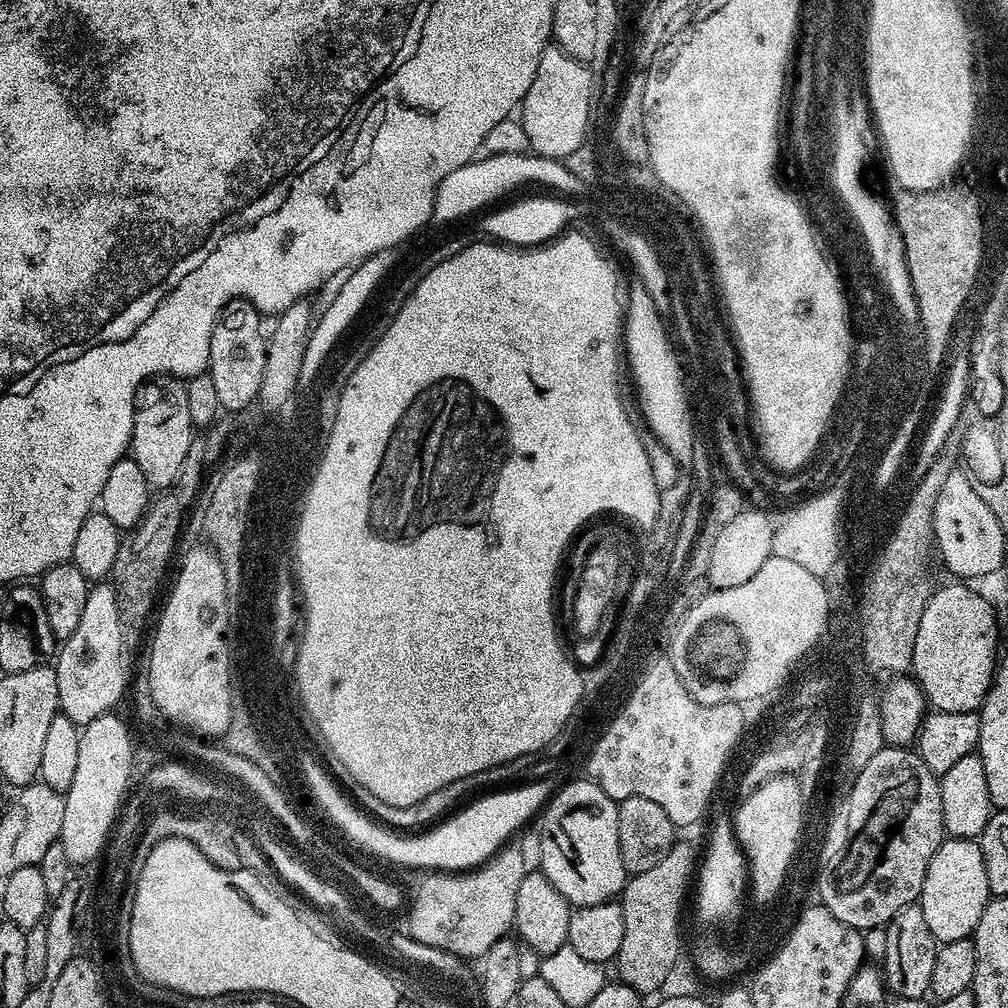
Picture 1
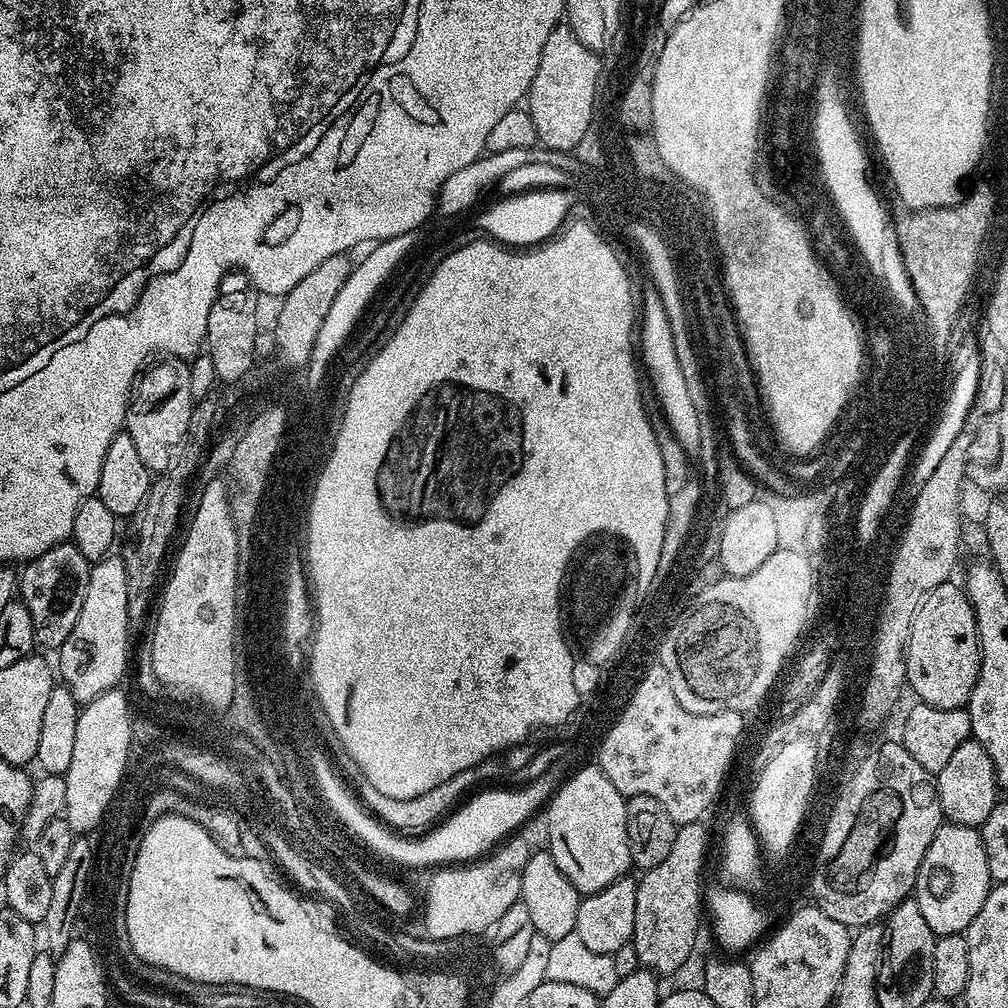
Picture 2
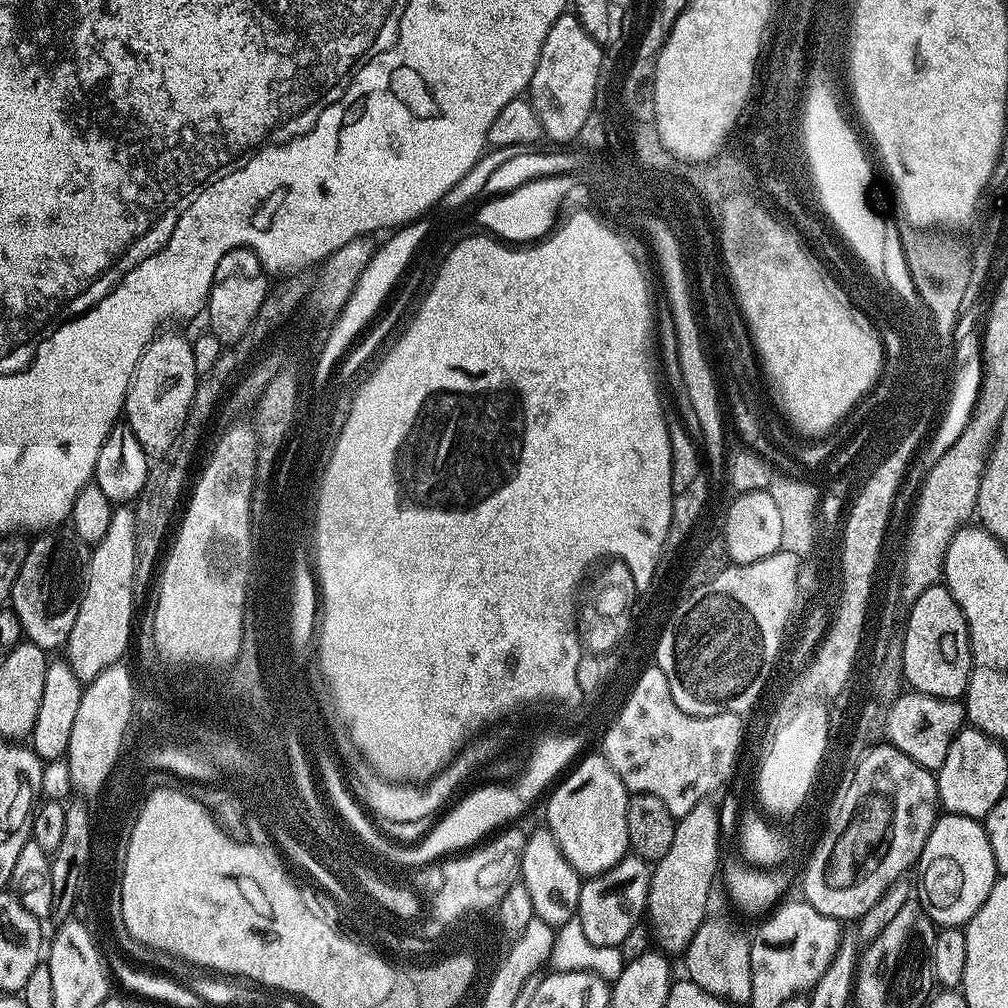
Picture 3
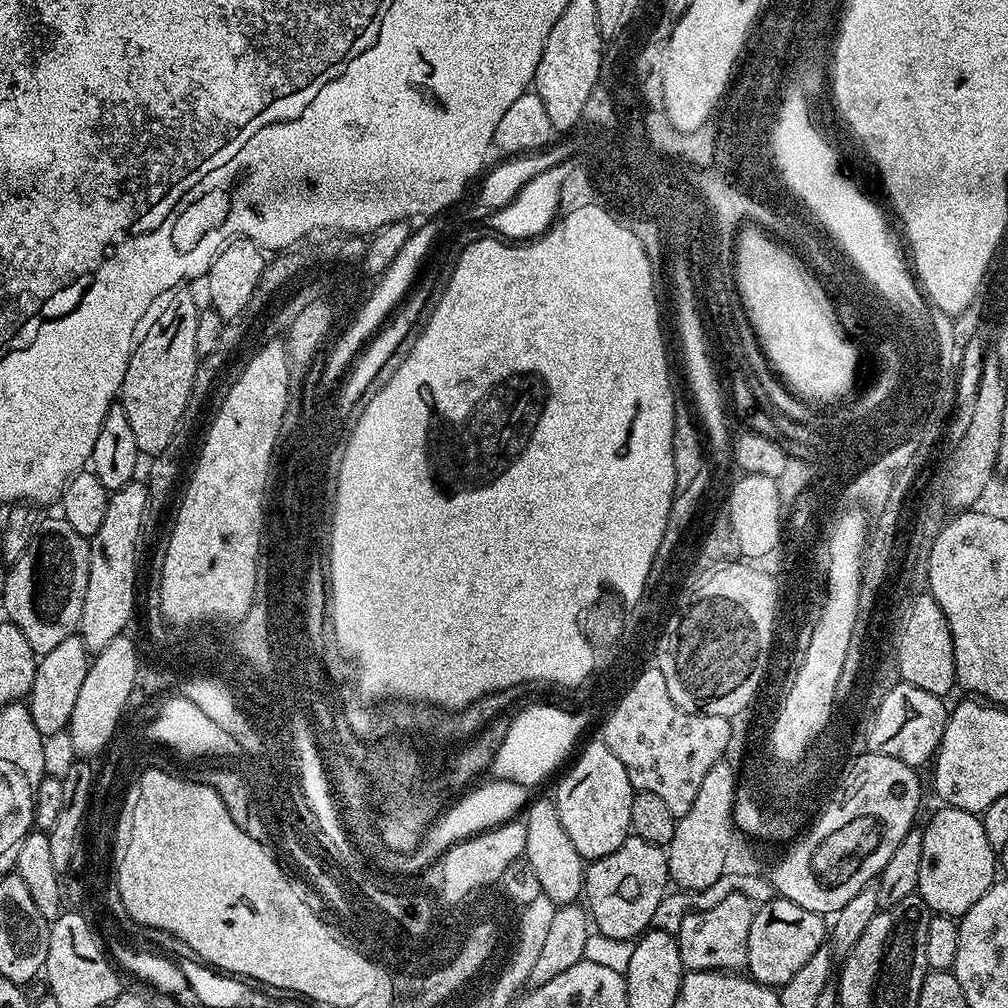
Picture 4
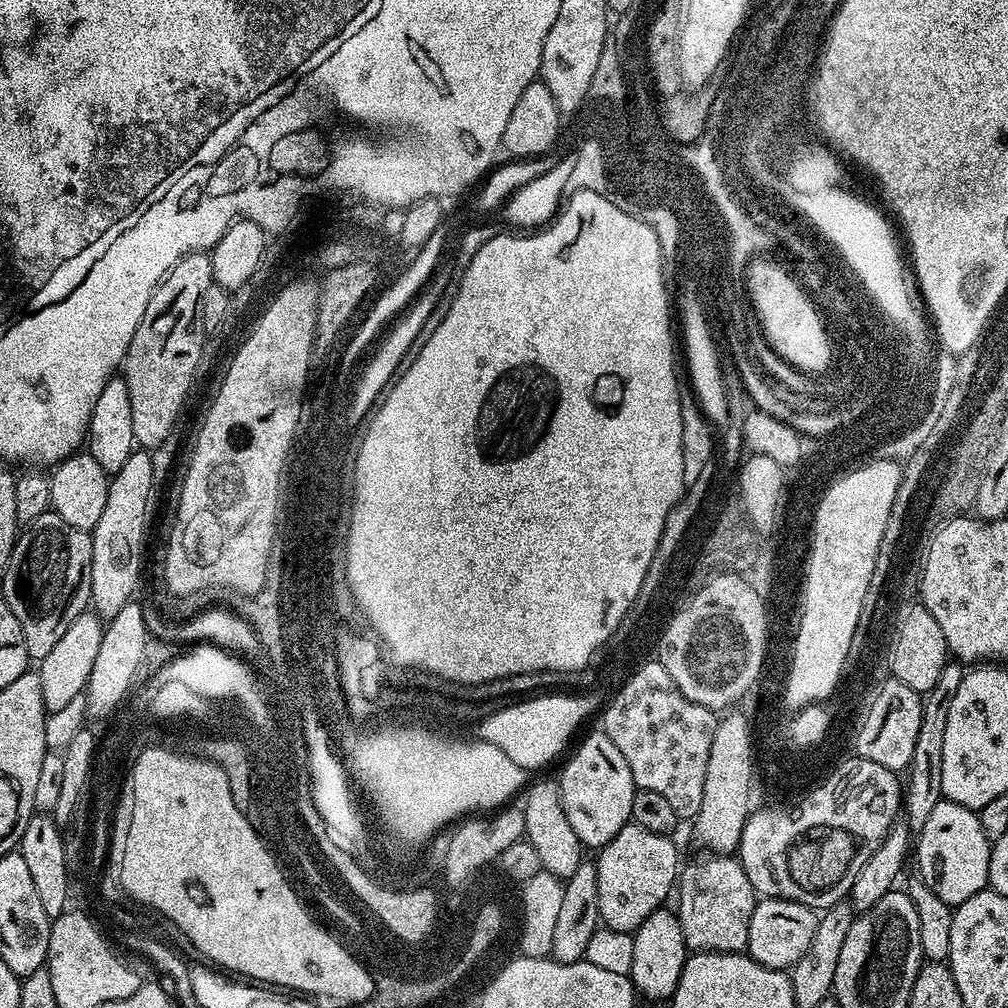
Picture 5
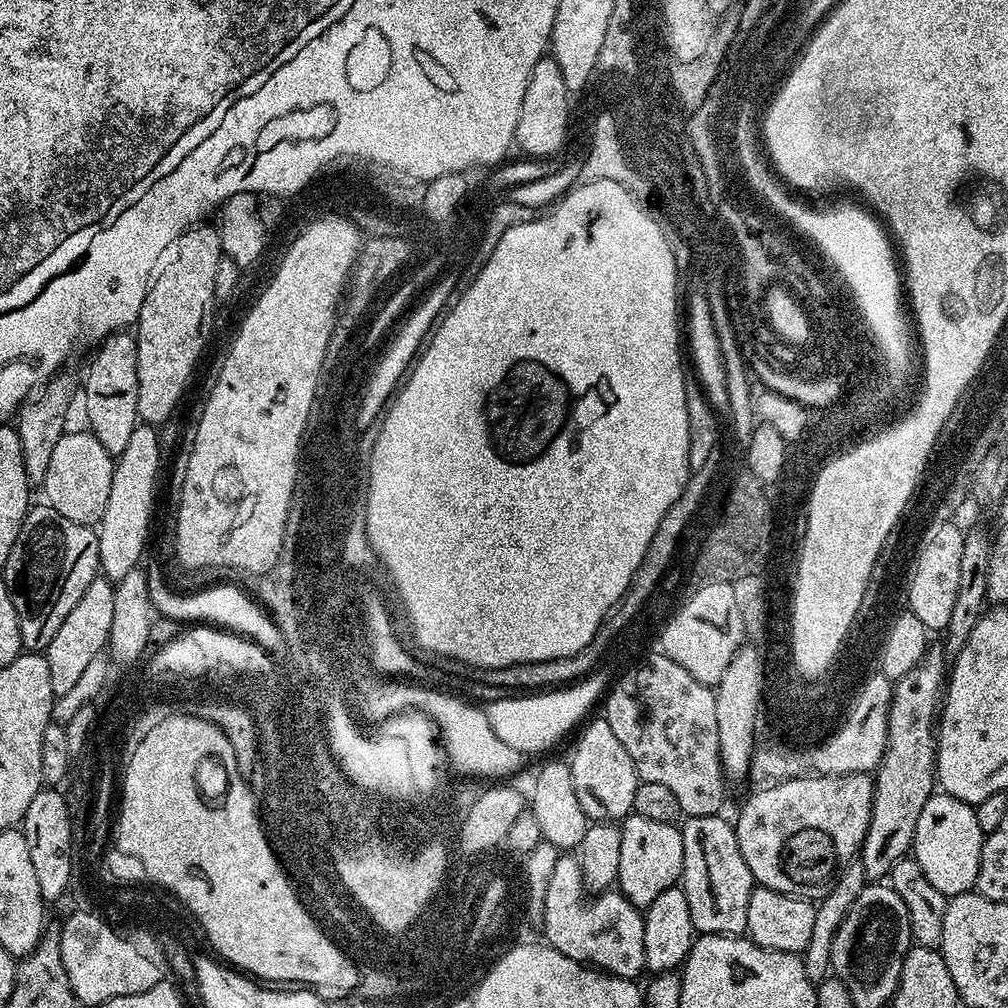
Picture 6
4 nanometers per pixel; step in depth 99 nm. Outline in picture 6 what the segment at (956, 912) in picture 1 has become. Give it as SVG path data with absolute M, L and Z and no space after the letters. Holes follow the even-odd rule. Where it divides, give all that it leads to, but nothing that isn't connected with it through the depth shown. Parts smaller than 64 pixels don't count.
M940 790L931 796L926 806L922 806L922 814L914 830L911 855L918 866L922 866L922 874L926 874L934 890L951 898L975 889L985 835L982 826L978 826L975 807Z

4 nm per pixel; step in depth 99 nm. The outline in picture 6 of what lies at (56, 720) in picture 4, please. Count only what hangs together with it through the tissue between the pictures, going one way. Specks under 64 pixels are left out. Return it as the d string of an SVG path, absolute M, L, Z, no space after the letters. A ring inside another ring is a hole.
M97 578L86 586L86 594L78 598L78 606L70 610L66 622L54 634L54 642L46 650L50 666L50 686L56 696L66 694L78 683L82 670L86 670L95 656L101 655L107 649L110 625L114 622L114 584L107 578Z

